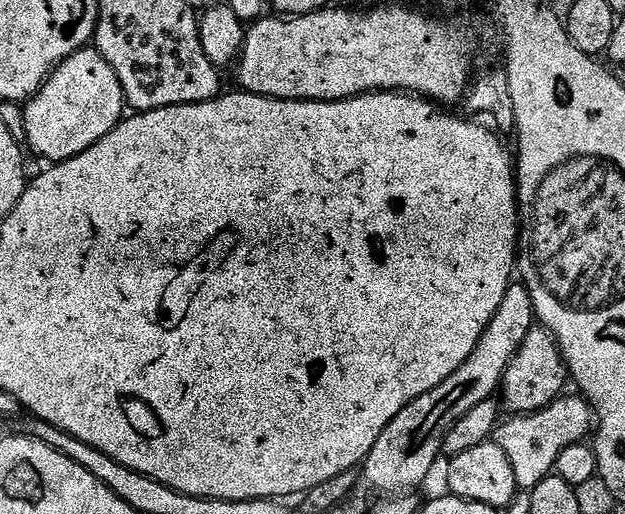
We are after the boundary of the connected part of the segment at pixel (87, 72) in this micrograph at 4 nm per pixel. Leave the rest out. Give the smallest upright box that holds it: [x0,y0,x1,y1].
[22,47,125,163]

